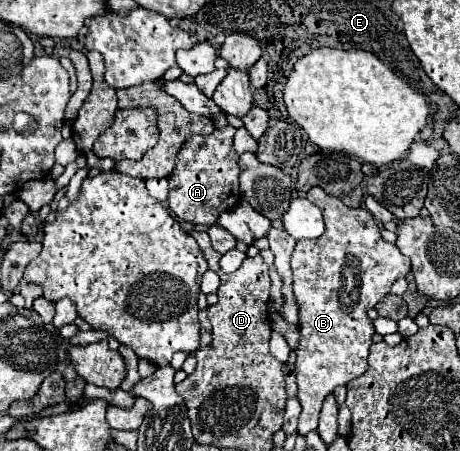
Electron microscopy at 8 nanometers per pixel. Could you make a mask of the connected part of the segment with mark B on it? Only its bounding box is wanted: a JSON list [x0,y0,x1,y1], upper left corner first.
[291,188,411,434]

